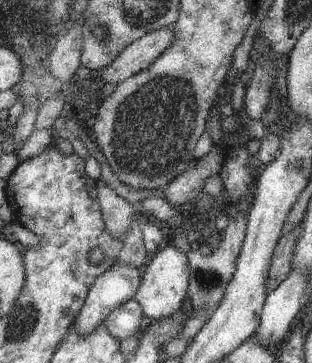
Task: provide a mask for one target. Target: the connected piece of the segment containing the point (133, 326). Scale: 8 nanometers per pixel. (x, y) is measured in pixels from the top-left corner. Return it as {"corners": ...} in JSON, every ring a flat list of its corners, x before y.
{"corners":[[132,298,128,302,115,308,103,322,108,332,119,342,137,336,145,325,146,318,141,306]]}

